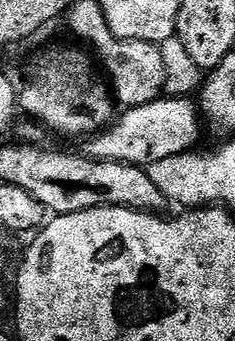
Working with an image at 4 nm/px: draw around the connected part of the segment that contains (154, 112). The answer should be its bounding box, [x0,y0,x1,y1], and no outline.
[85,96,204,168]

